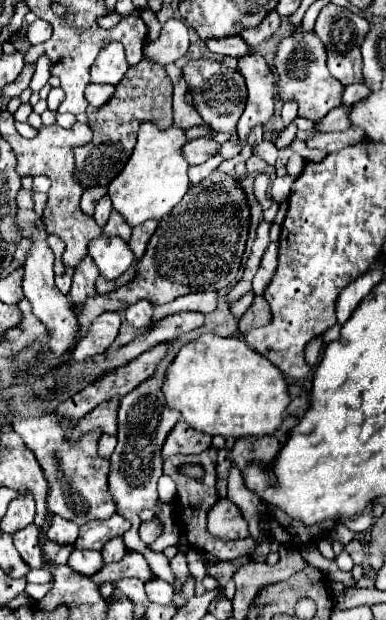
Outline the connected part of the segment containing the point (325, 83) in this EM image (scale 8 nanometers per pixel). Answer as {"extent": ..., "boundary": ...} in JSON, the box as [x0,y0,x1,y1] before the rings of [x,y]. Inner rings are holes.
{"extent":[273,33,345,121],"boundary":[[[293,33],[291,37],[283,39],[275,51],[273,71],[277,75],[277,99],[281,103],[297,101],[299,117],[319,121],[331,109],[341,105],[345,85],[331,77],[327,69],[327,51],[323,49],[323,43],[319,41],[319,37],[315,37],[315,33]]]}

